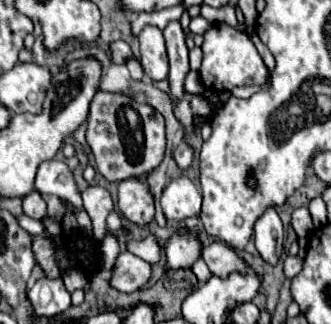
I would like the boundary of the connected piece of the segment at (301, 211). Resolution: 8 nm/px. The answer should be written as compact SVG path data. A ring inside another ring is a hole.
M306 207L294 209L294 213L292 213L292 227L294 227L294 231L296 231L298 237L308 237L314 231L312 217L310 217L310 213L308 213Z

